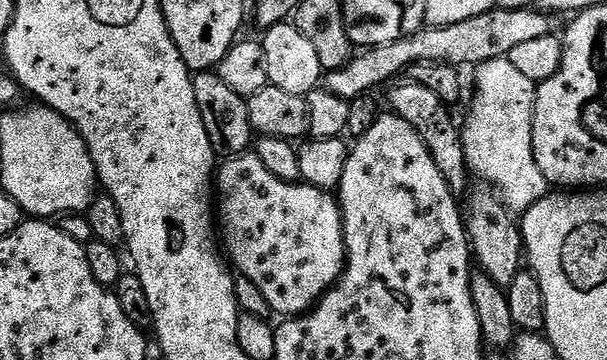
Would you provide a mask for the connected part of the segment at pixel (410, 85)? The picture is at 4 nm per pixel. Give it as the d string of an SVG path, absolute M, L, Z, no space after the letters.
M410 80L396 81L387 92L387 98L391 101L390 109L409 124L413 124L413 132L417 132L417 136L425 140L425 148L429 148L433 162L440 169L441 176L445 176L451 191L457 196L466 195L469 189L469 167L463 147L463 131L460 123L455 123L455 118L451 115L452 107L443 102L441 96L433 92L433 88Z

